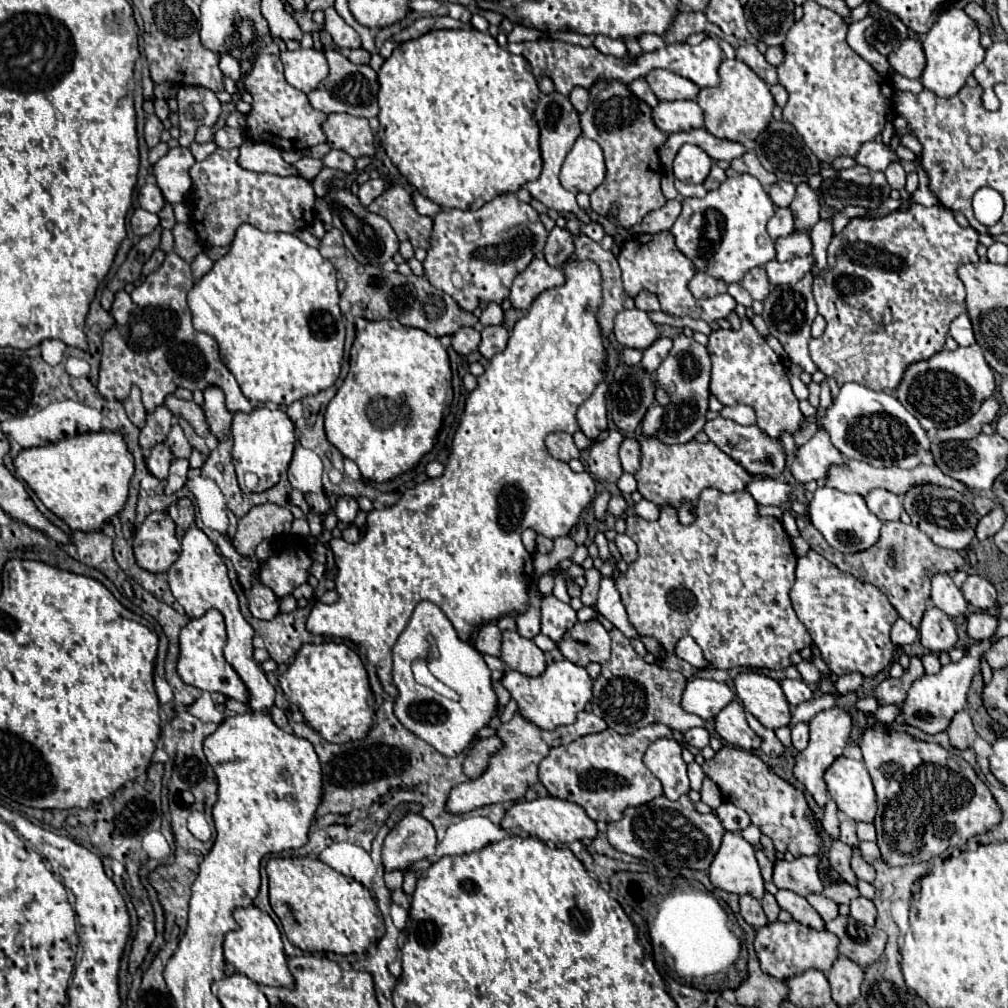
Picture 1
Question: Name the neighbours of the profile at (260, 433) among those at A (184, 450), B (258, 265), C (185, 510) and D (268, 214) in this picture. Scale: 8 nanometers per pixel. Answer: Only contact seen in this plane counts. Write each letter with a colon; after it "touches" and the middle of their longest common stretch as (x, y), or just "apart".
A: apart
B: touches (273, 404)
C: apart
D: apart

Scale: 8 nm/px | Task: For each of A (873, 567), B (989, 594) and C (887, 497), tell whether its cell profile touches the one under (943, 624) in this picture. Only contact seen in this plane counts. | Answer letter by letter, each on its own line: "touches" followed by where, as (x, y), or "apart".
A: touches (922, 616)
B: apart
C: apart

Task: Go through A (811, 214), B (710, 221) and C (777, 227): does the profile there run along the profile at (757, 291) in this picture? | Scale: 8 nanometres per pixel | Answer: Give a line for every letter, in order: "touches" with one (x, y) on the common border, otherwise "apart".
A: apart
B: touches (749, 270)
C: apart

